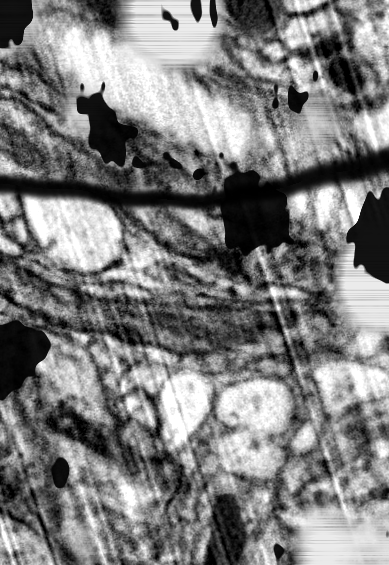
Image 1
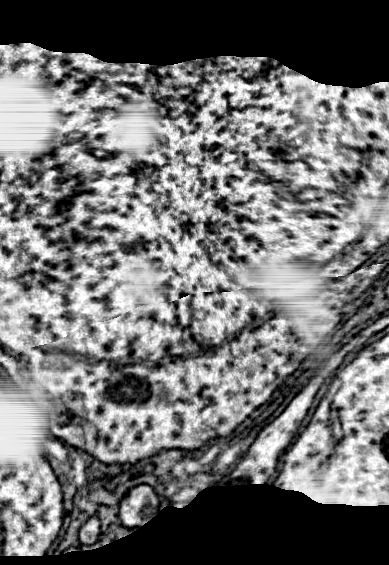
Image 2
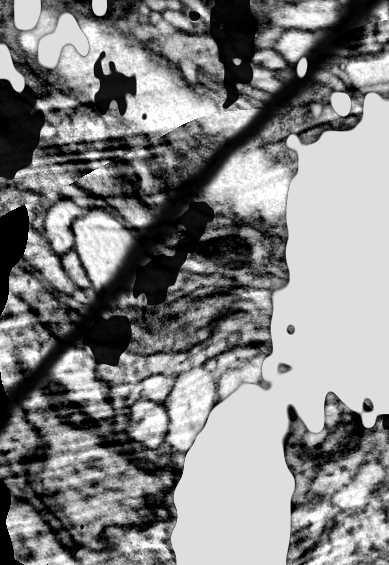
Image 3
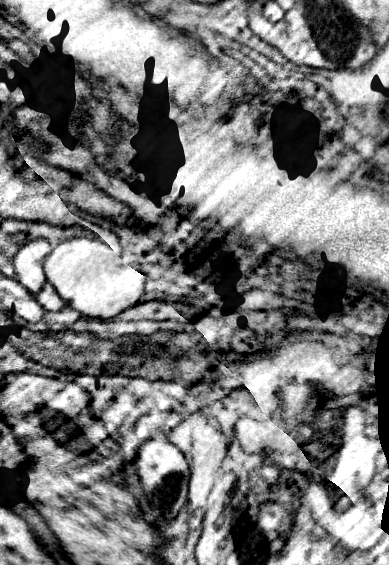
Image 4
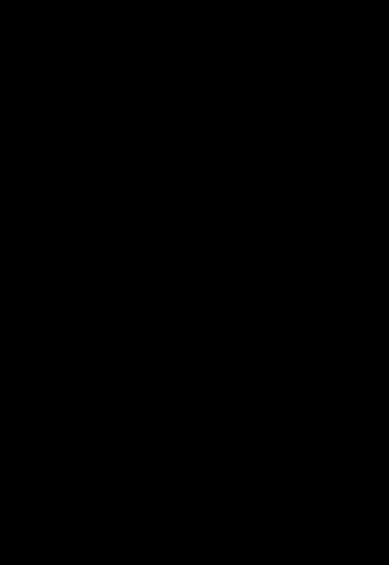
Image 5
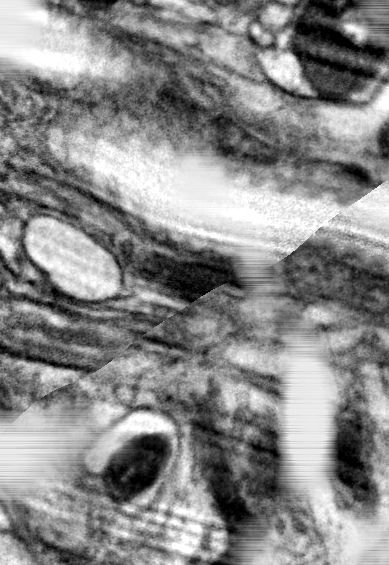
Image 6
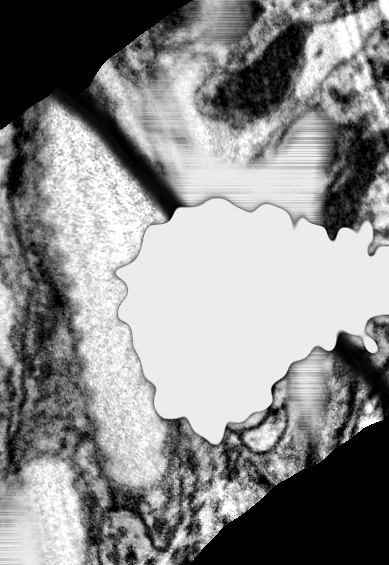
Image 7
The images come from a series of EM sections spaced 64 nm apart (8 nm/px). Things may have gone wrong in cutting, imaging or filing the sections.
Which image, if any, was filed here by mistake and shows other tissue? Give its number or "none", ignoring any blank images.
2

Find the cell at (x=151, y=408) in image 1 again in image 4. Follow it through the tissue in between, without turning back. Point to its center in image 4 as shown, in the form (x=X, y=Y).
(x=164, y=472)

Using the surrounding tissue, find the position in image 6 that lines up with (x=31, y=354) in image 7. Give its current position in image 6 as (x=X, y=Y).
(x=190, y=93)

